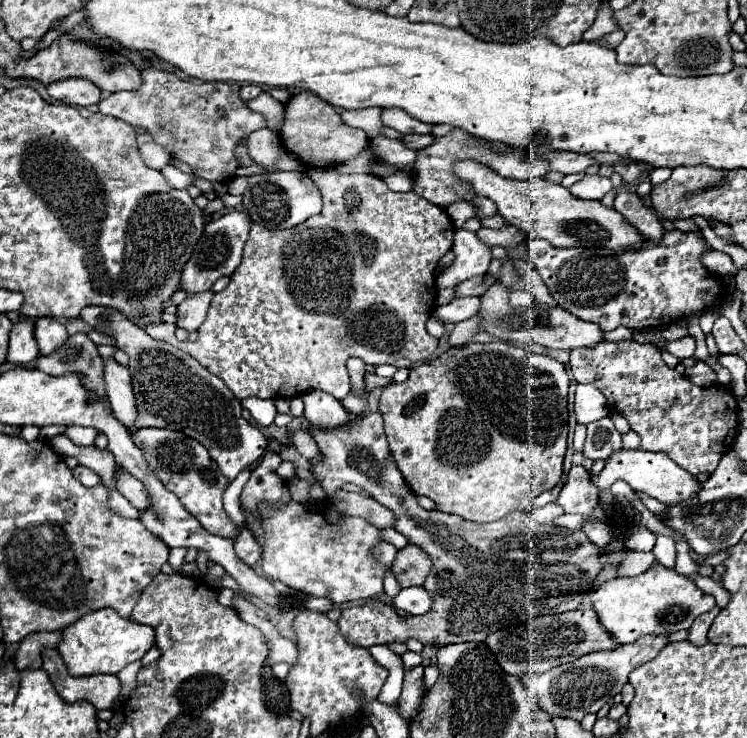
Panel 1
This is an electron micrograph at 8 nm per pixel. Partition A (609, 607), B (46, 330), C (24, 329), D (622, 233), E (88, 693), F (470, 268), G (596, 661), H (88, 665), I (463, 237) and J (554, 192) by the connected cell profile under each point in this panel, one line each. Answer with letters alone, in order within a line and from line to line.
A
B
C
D J
E
F I
G
H

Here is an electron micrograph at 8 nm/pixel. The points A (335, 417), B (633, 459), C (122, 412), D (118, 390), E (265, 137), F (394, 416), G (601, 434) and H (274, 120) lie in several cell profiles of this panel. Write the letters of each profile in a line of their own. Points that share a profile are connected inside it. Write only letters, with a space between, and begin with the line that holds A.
A
B
C D
E
F
G
H

